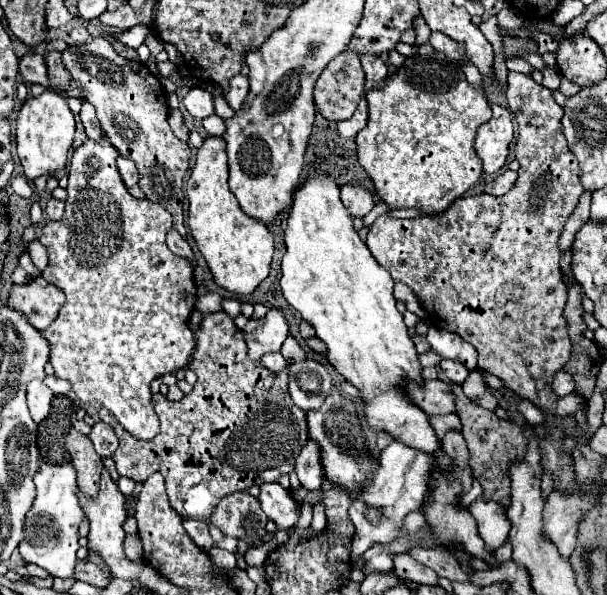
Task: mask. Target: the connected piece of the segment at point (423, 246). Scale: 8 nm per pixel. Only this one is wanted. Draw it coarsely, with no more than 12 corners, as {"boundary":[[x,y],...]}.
{"boundary":[[508,73],[516,185],[368,231],[432,325],[544,413],[572,351],[558,237],[584,187],[550,89]]}

